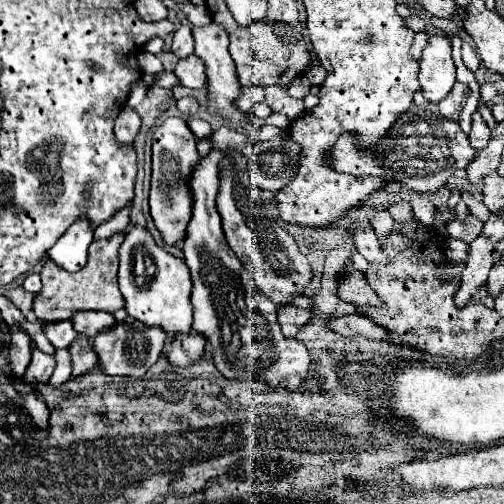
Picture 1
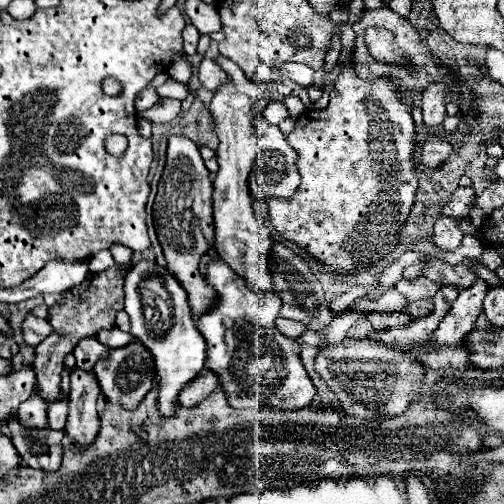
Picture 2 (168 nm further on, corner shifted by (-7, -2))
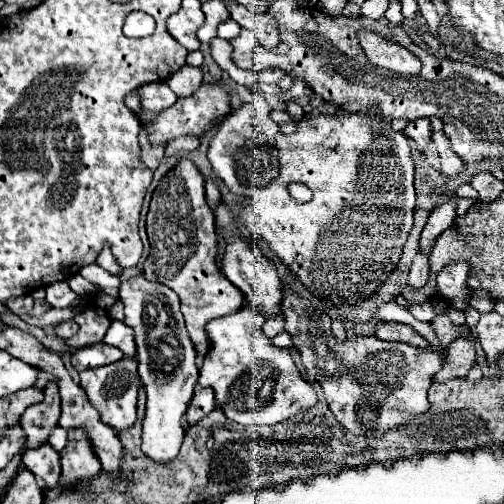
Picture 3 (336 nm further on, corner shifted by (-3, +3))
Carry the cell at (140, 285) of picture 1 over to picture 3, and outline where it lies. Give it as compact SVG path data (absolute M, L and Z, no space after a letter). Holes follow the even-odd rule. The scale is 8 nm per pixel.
M140 274L130 278L128 282L122 282L118 294L126 306L124 324L132 326L136 332L138 374L148 396L144 430L142 430L142 452L146 458L166 464L176 458L184 438L182 418L194 396L194 386L198 380L196 354L192 350L192 342L184 326L180 300L172 290L148 282Z

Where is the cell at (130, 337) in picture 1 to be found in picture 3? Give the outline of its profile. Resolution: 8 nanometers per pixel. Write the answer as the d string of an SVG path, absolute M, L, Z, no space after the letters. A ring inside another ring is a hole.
M122 358L120 362L96 370L84 370L80 374L80 386L86 390L90 404L100 412L100 422L116 432L130 428L136 420L136 394L140 384L136 368L138 362L134 358Z

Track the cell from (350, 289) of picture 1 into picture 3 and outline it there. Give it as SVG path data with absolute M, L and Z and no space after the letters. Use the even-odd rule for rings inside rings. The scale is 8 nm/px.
M390 322L378 324L376 326L376 338L380 338L380 340L406 342L406 344L416 346L416 348L422 348L422 350L428 348L428 342L412 326L404 326L404 324L390 324Z

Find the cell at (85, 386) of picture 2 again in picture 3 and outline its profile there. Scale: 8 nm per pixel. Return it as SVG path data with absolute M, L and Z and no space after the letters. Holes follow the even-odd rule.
M68 430L68 444L60 452L60 462L62 476L58 486L64 490L100 472L100 462L96 462L96 454L92 454L88 442L84 442L84 434L80 434L80 430Z

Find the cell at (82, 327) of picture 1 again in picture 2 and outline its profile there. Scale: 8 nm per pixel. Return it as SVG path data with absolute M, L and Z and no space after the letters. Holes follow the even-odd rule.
M112 327L112 329L100 331L100 333L96 335L96 339L98 339L100 343L104 343L106 347L112 349L112 347L124 347L124 345L128 345L128 343L132 341L132 335L120 331L118 327Z

